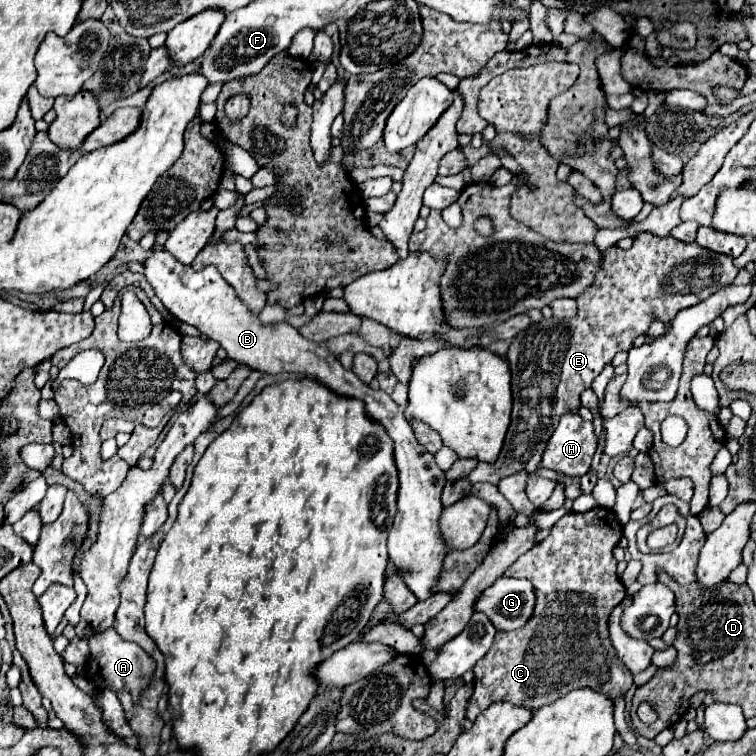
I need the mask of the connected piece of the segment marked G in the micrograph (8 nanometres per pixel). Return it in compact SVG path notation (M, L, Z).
M502 576L478 596L474 612L486 614L496 630L516 630L532 616L534 602L534 588L528 580Z

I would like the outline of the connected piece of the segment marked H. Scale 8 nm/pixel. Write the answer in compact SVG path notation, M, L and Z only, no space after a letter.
M568 412L560 418L558 428L554 430L552 438L548 440L548 446L546 446L544 458L542 458L542 466L556 470L560 474L566 474L566 476L584 476L590 470L594 452L596 452L596 436L594 436L592 422L586 422L578 414Z

